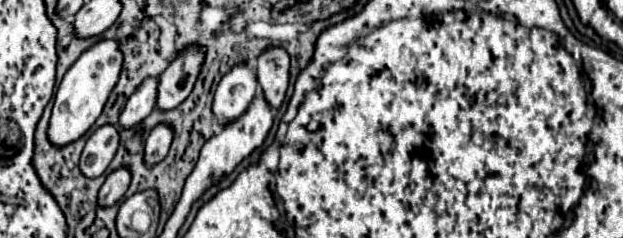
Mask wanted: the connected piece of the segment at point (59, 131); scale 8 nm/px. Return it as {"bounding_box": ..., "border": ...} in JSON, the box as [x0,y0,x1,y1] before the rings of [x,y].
{"bounding_box":[47,40,123,146],"border":[[[101,40],[89,50],[85,50],[79,56],[79,60],[67,70],[55,94],[55,104],[47,128],[47,138],[49,142],[53,142],[53,146],[67,146],[75,142],[95,124],[95,120],[103,112],[103,106],[113,86],[117,84],[121,66],[123,66],[123,54],[119,50],[119,44],[113,40]]]}

